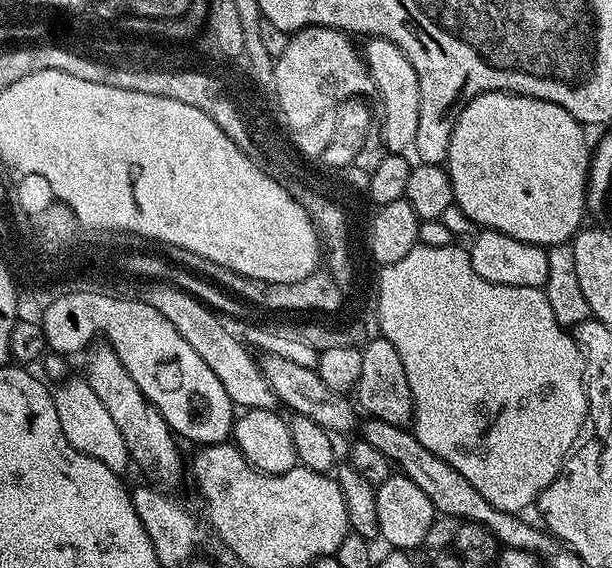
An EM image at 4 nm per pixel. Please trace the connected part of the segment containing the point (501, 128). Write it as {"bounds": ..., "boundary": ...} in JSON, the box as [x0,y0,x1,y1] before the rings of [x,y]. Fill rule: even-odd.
{"bounds":[447,92,591,248],"boundary":[[[494,92],[480,94],[478,98],[470,98],[469,103],[461,107],[461,114],[449,137],[447,169],[456,209],[461,209],[477,225],[477,228],[498,230],[507,236],[515,236],[515,240],[523,240],[527,244],[548,248],[568,243],[582,229],[581,217],[587,214],[585,190],[589,178],[591,146],[585,143],[585,134],[581,130],[584,130],[582,123],[576,122],[563,107],[559,104],[551,104],[542,98],[529,98],[526,94],[512,92]]]}

